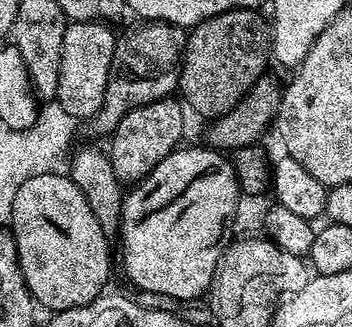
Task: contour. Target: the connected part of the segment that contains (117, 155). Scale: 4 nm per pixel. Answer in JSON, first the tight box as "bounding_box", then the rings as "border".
{"bounding_box":[110,100,184,184],"border":[[[161,100],[134,108],[126,112],[126,116],[122,116],[116,129],[111,131],[110,157],[113,171],[121,183],[135,184],[143,180],[167,154],[181,145],[180,137],[184,134],[184,114],[180,111],[181,103],[172,101]]]}

